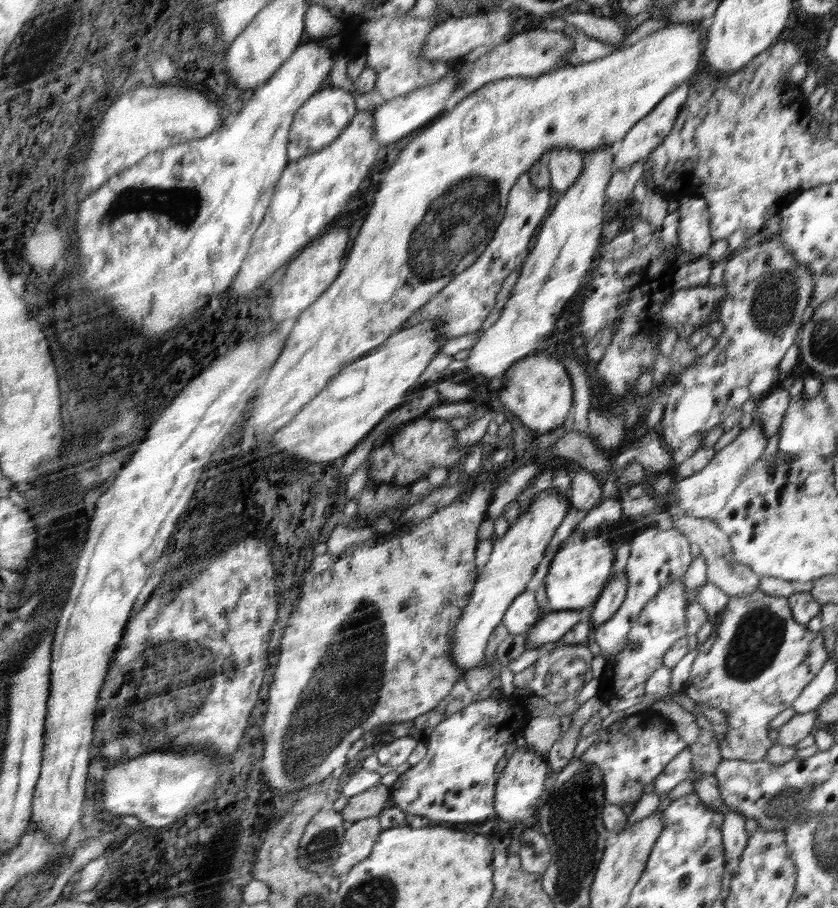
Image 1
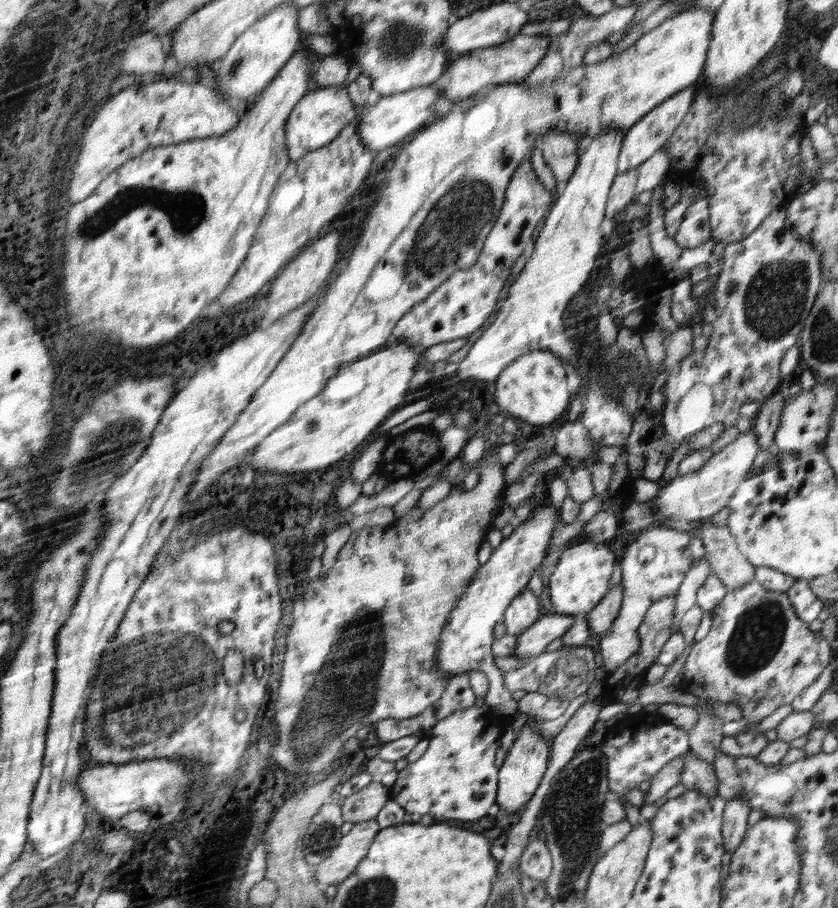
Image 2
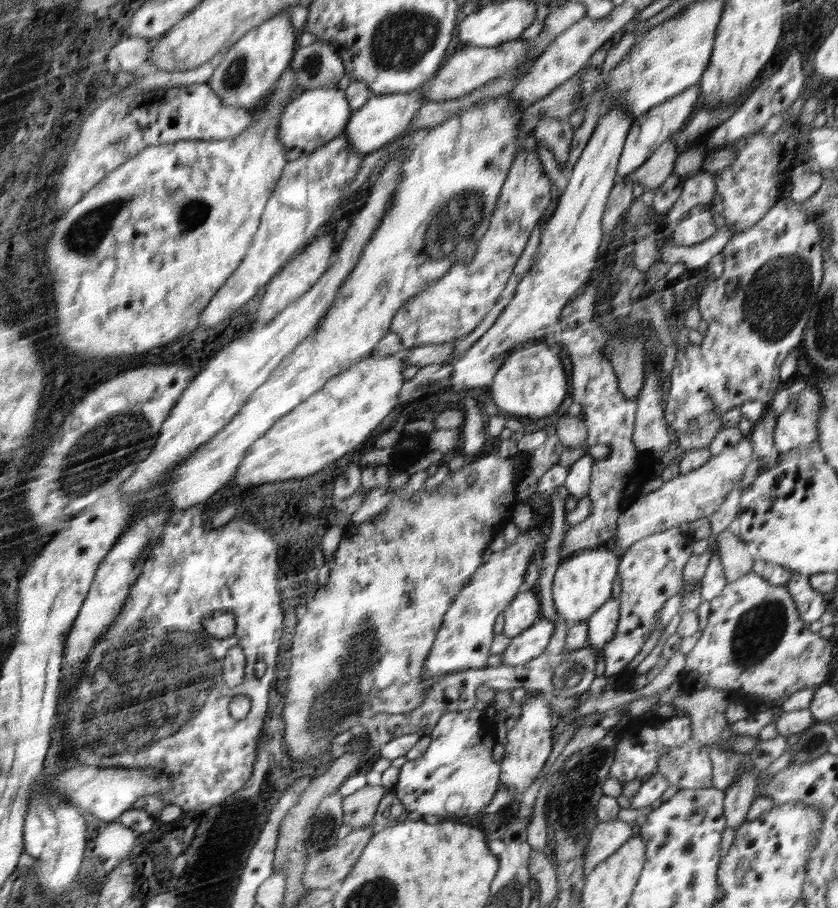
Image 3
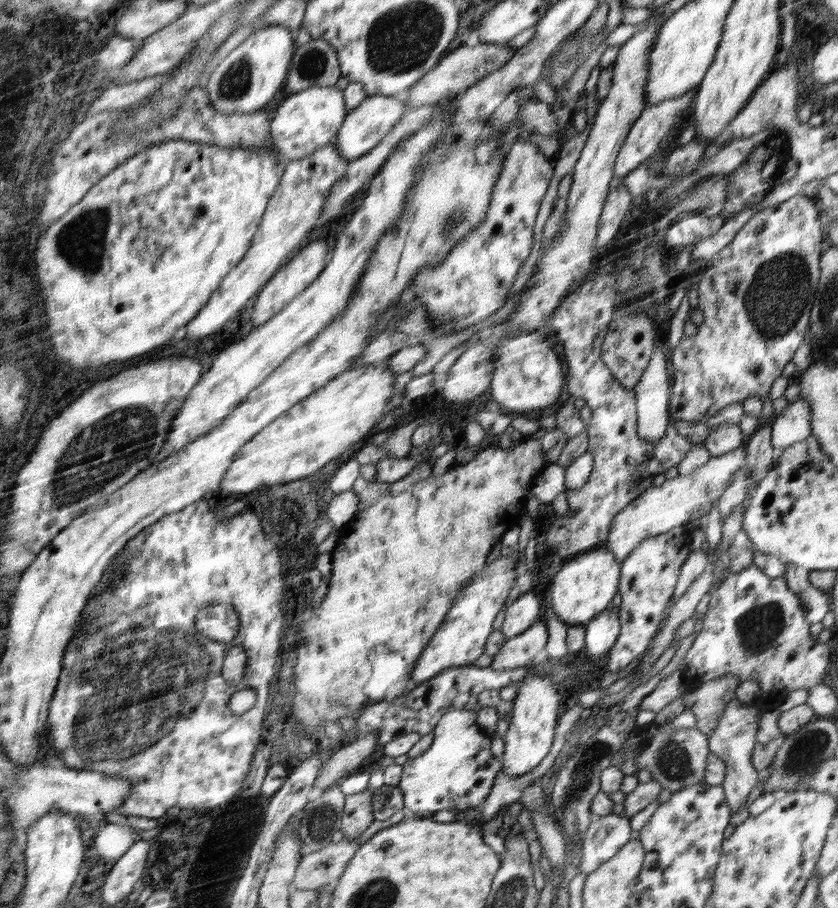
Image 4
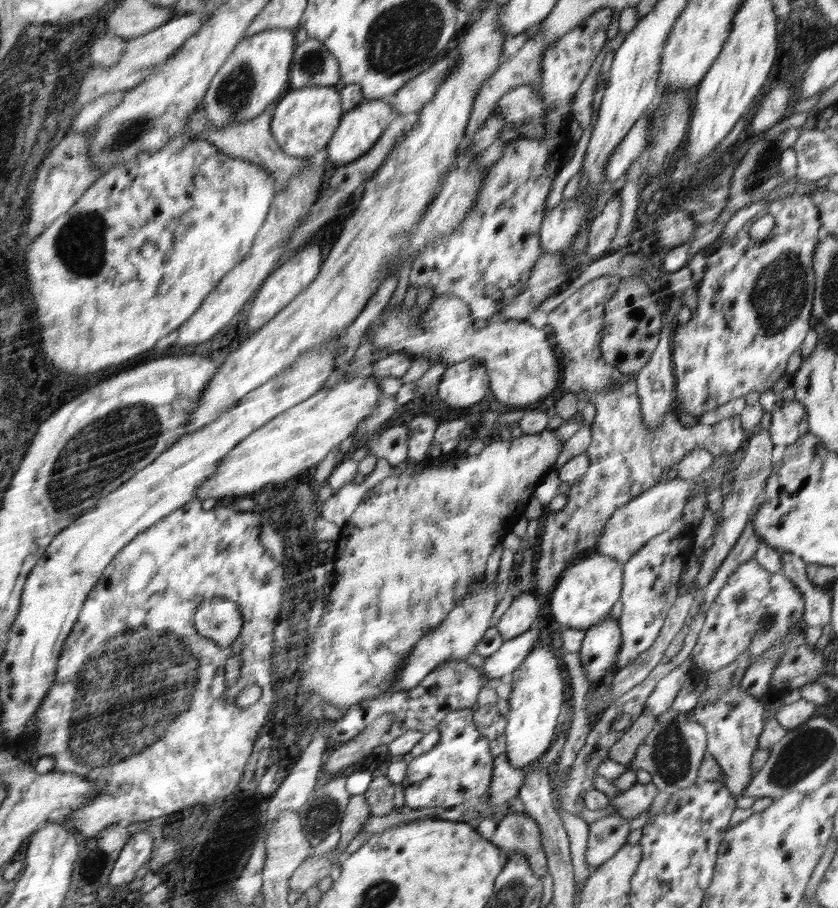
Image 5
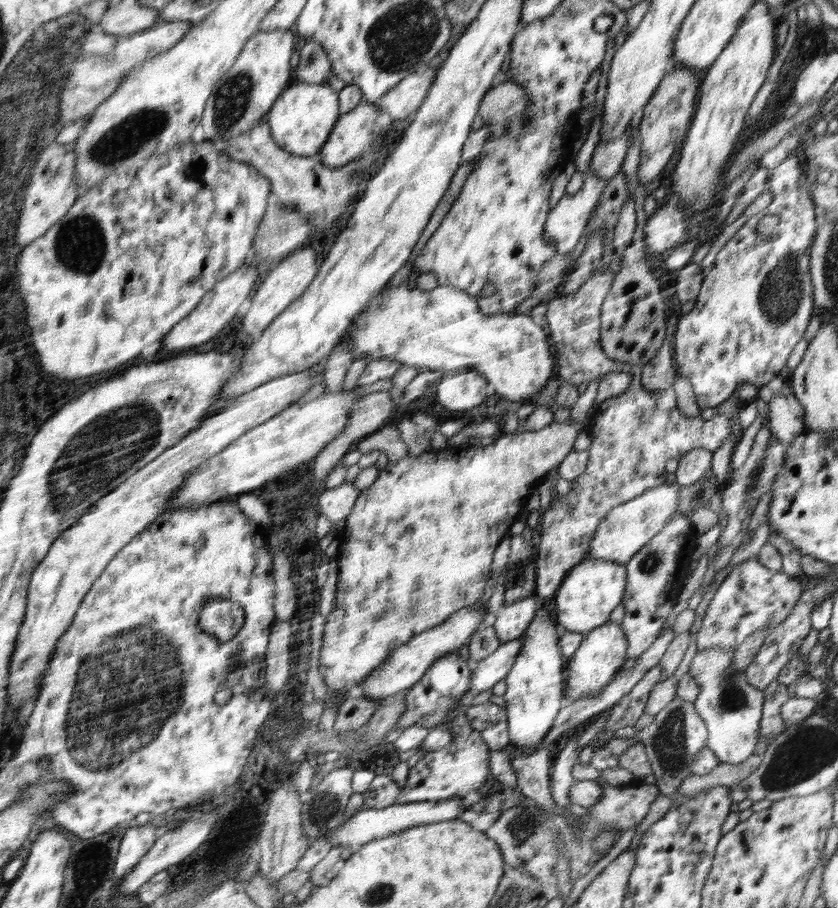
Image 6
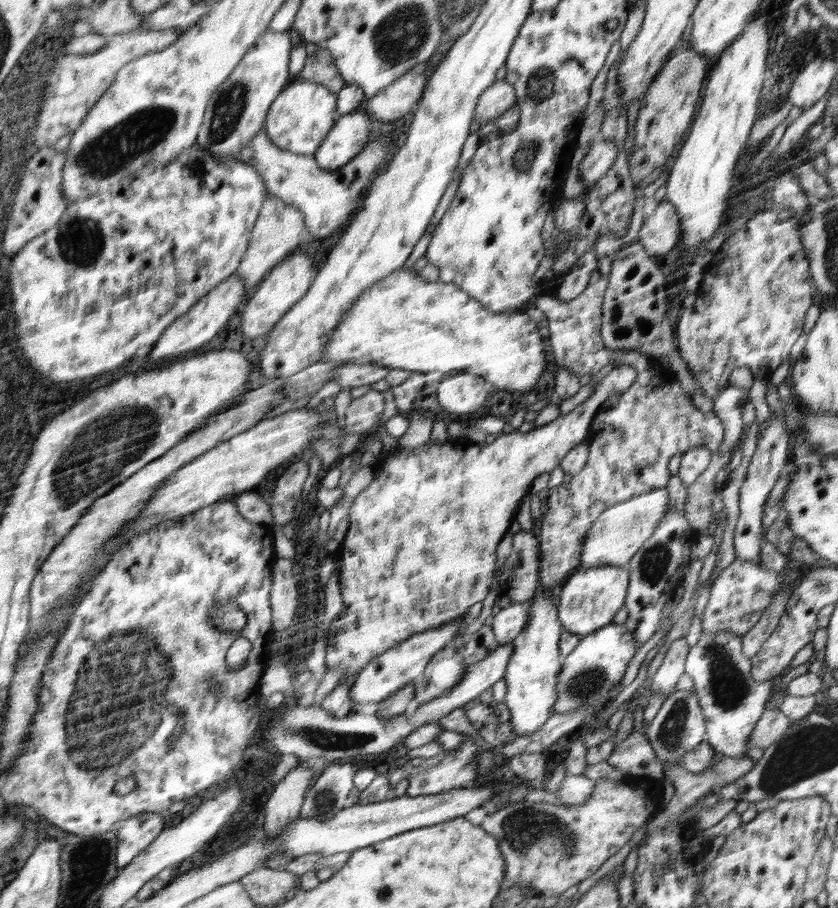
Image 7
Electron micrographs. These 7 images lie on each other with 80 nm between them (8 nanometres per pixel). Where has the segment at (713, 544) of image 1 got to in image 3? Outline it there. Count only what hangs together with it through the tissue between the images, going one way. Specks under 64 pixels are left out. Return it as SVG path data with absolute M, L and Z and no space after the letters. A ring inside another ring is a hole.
M729 527L717 536L715 544L717 544L717 555L727 583L736 581L753 570L752 555Z

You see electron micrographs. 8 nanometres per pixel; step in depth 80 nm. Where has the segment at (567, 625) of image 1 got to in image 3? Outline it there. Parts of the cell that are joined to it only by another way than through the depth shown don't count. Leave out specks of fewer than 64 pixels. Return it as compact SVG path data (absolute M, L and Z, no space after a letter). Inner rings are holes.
M540 619L535 625L524 630L518 637L511 639L508 648L501 654L504 665L519 665L536 658L539 654L545 652L545 648L552 638L556 625L551 620Z

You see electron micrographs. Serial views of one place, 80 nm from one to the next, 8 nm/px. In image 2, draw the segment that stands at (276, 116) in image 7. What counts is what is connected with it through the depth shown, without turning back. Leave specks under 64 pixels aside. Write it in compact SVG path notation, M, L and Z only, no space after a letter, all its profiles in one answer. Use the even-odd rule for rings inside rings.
M345 86L314 88L292 110L288 120L287 142L290 161L302 158L305 154L318 150L332 142L341 130L357 118L357 109L348 98Z

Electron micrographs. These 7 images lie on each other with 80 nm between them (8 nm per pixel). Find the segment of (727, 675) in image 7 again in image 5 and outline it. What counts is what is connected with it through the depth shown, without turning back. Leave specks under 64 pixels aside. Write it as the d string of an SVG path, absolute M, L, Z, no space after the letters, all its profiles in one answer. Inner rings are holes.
M735 686L721 694L716 702L698 704L693 710L694 721L702 724L707 732L707 753L718 760L722 772L725 772L725 786L737 801L756 773L752 770L751 760L759 748L758 738L764 727L766 706L763 699L751 696L743 687Z

